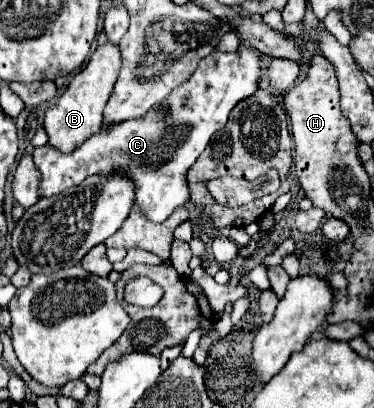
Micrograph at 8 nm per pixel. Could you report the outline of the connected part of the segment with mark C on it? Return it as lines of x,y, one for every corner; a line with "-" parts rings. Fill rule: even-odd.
241,44
237,52
231,54
215,50
199,62
187,82
179,84
167,100
155,104
145,116
107,124
69,154
63,154
49,144
35,148
33,162
41,172
39,196
55,196
81,184
89,176
109,176
121,170
133,180
135,206
145,218
151,222
165,222
175,208
187,204
187,172
211,140
213,132
227,124
229,112
237,102
257,92
261,68
261,54
249,44

